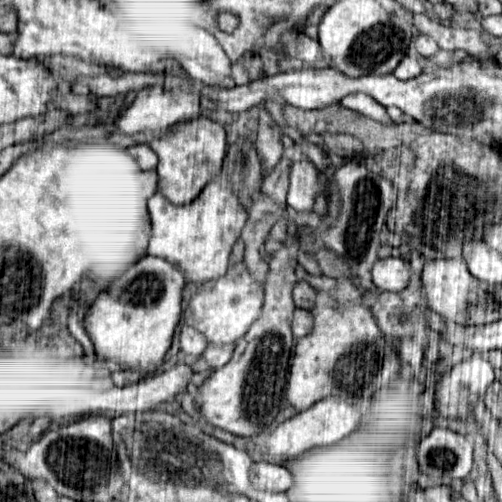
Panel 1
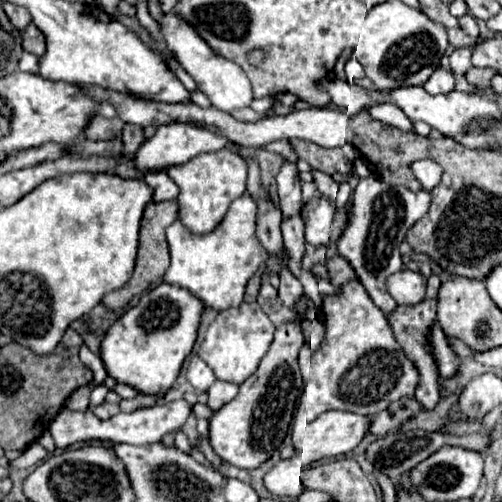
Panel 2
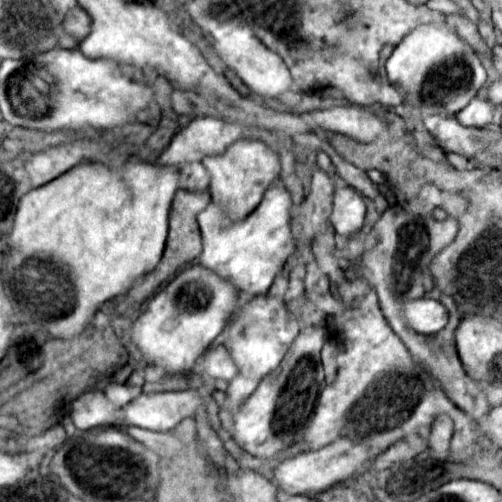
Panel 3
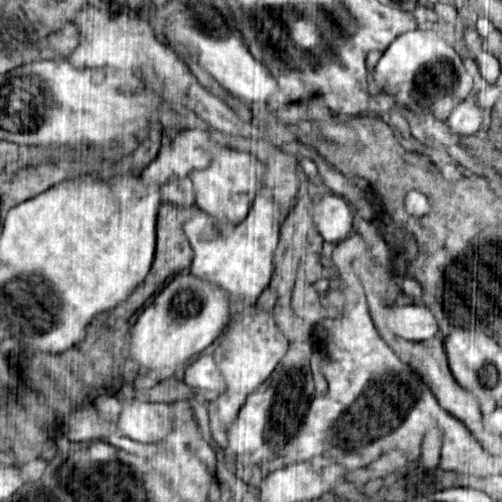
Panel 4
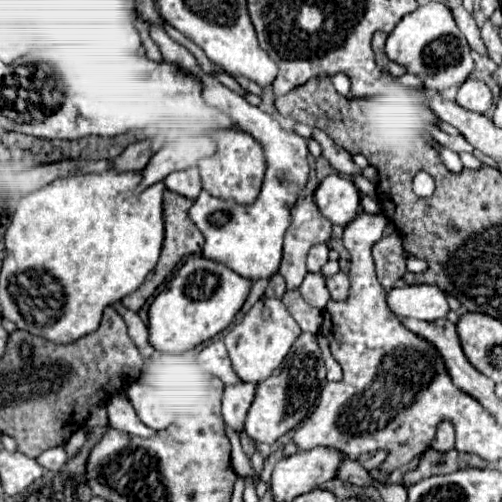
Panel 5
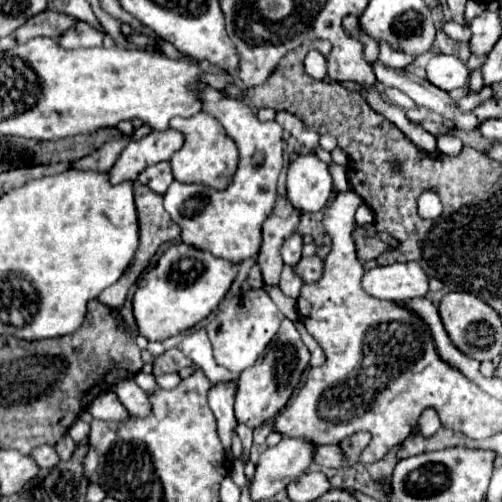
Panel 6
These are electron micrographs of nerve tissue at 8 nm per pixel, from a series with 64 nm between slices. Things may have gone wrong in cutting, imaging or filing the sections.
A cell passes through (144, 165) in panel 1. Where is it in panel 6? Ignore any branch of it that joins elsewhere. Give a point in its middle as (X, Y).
(159, 178)

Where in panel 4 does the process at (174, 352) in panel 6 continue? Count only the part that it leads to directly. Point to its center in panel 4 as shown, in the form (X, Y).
(168, 390)

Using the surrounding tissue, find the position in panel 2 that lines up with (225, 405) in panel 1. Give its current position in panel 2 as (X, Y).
(231, 438)

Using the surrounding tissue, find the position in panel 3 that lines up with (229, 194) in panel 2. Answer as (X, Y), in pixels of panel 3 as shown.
(262, 184)

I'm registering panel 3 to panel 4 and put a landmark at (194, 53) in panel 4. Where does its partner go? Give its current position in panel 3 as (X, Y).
(208, 42)

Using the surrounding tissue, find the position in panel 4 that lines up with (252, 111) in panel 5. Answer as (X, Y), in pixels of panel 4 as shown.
(244, 126)

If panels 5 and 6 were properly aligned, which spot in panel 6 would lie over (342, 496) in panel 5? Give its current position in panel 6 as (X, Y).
(331, 479)

